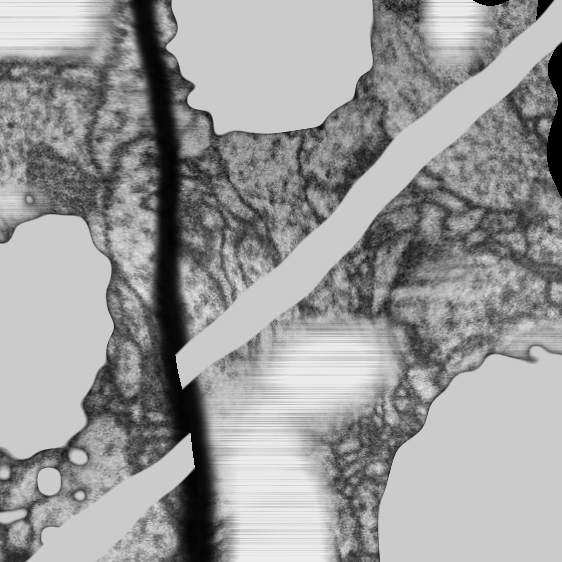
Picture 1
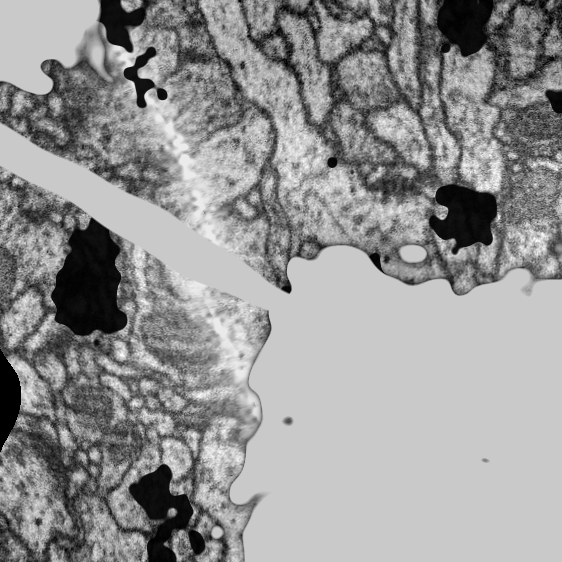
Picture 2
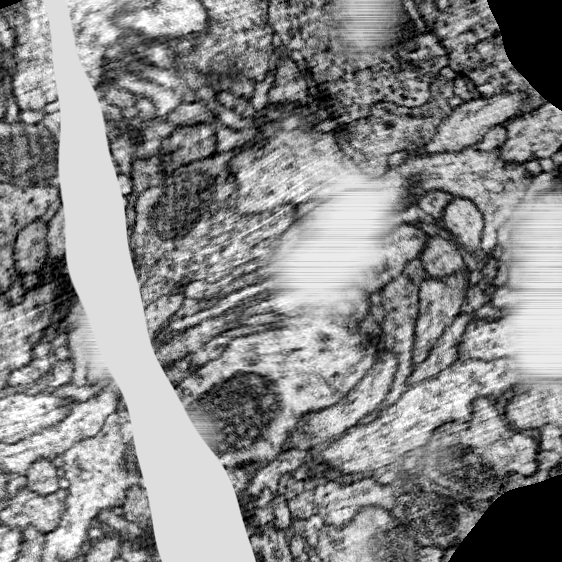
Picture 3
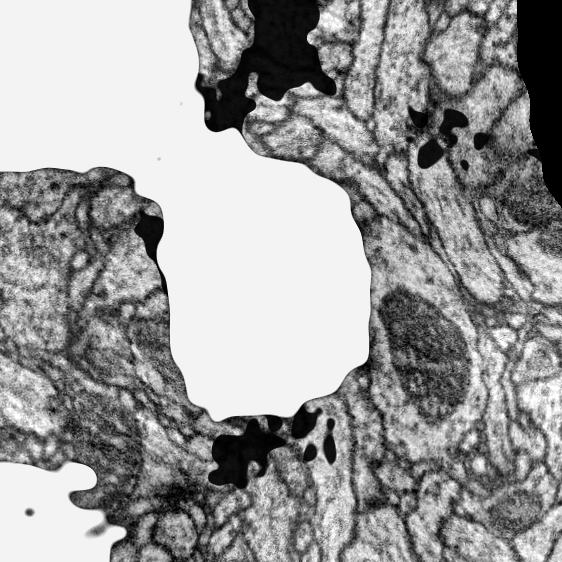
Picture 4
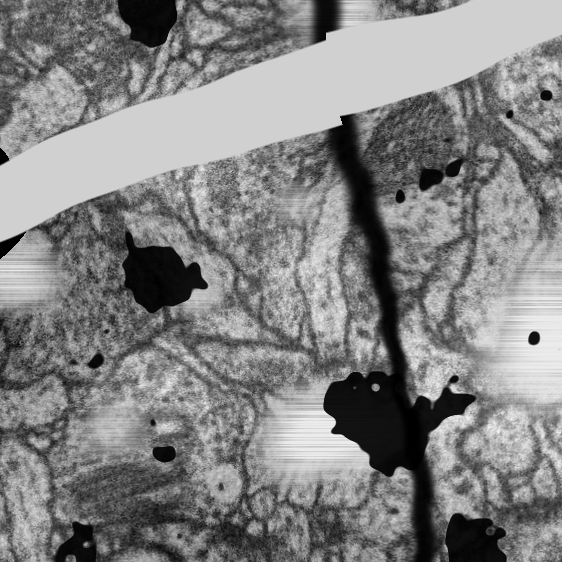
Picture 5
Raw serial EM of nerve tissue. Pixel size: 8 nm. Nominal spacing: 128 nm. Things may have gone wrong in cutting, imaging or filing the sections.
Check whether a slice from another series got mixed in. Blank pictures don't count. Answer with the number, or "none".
none

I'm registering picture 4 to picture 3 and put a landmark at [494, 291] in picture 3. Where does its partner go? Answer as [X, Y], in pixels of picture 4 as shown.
[357, 83]

